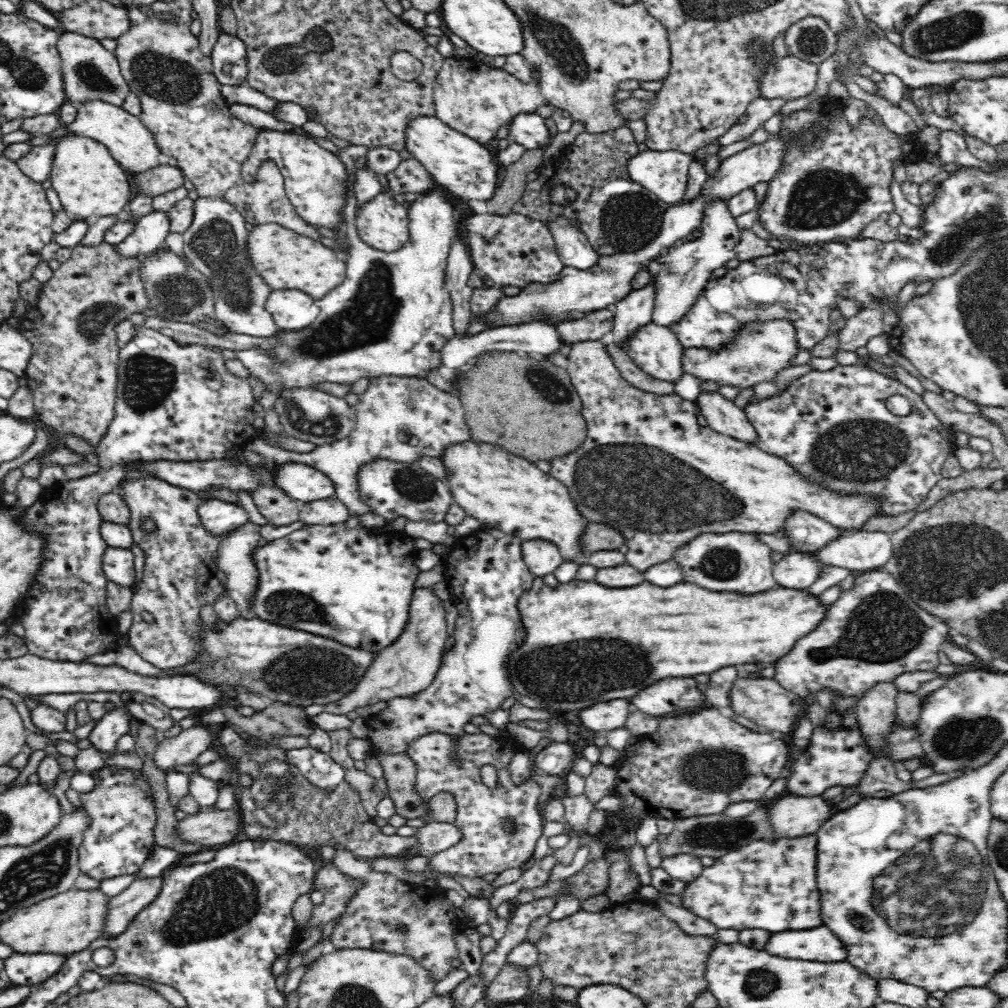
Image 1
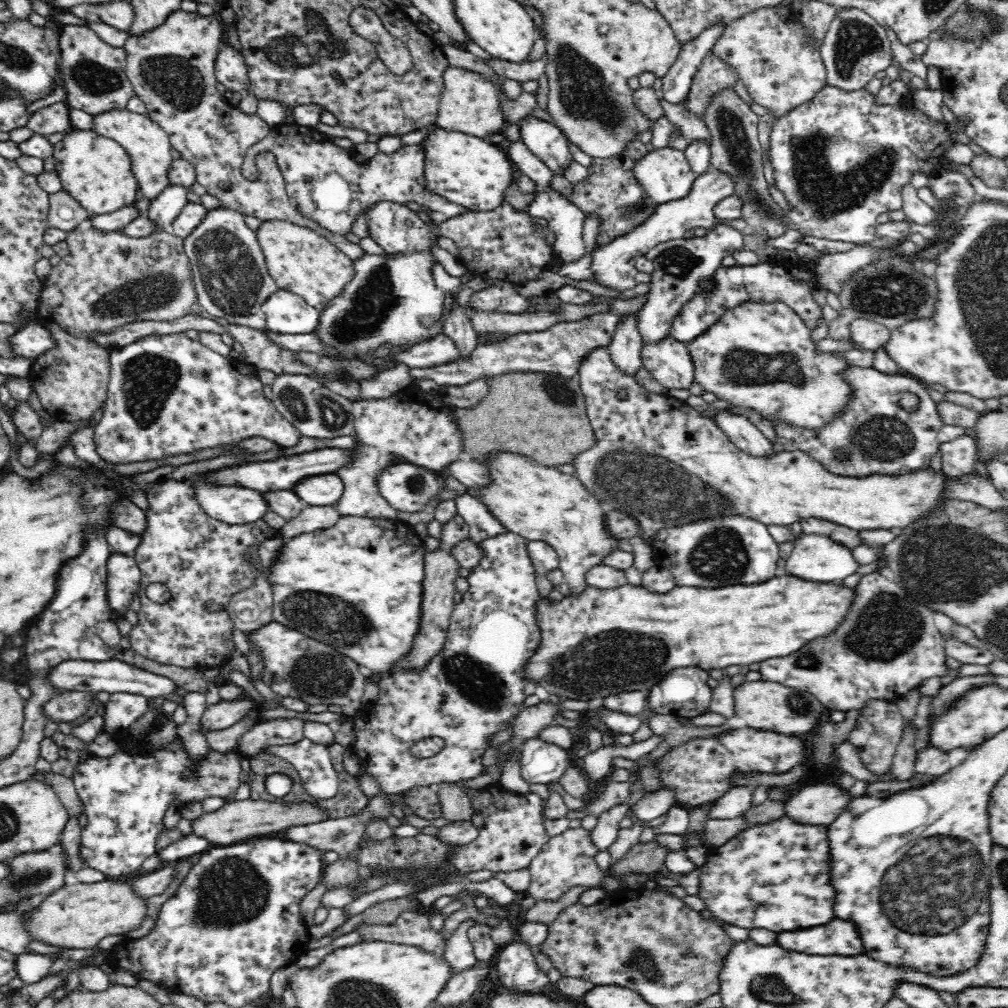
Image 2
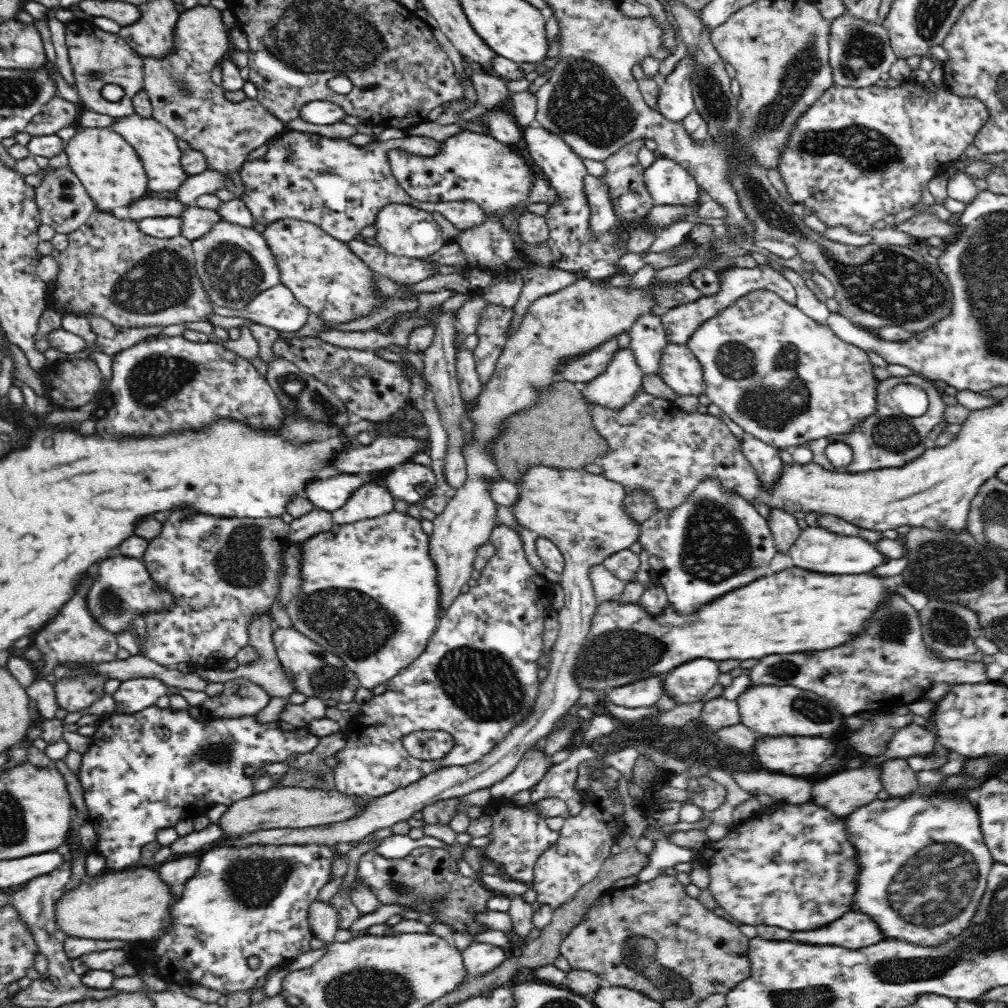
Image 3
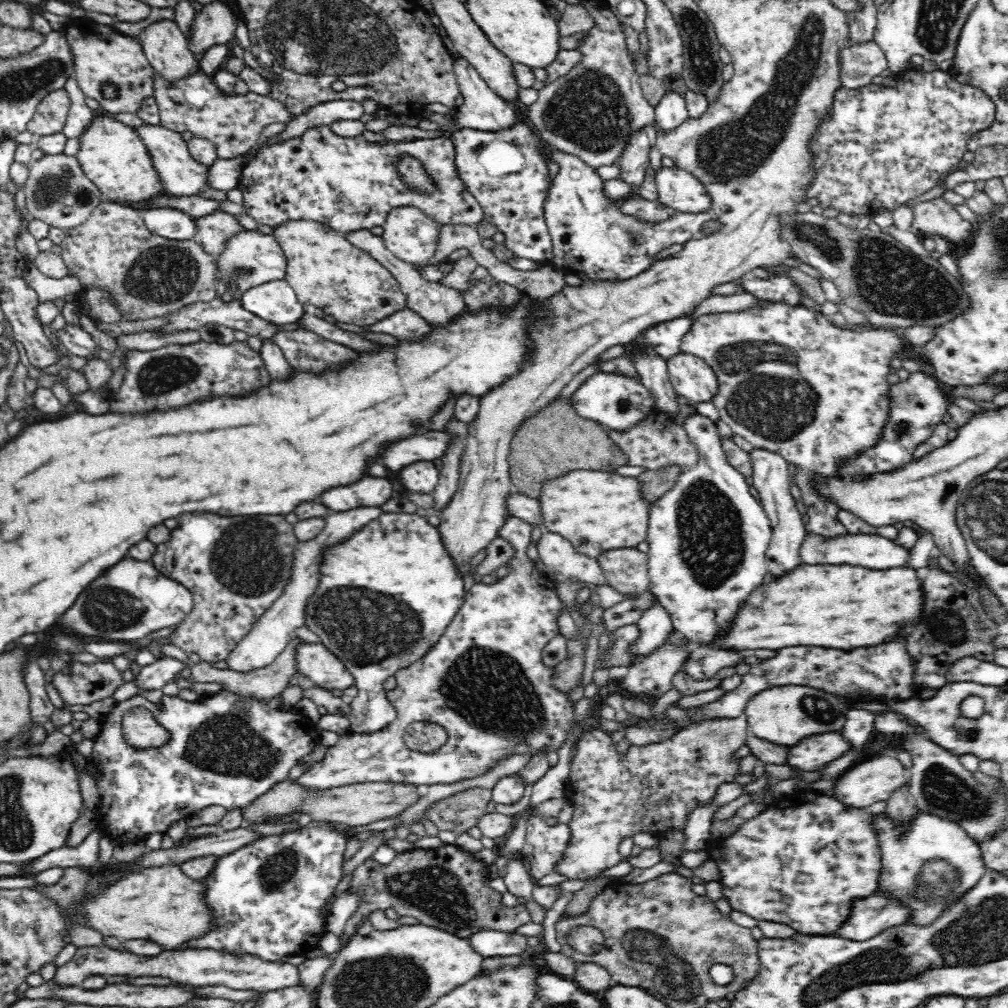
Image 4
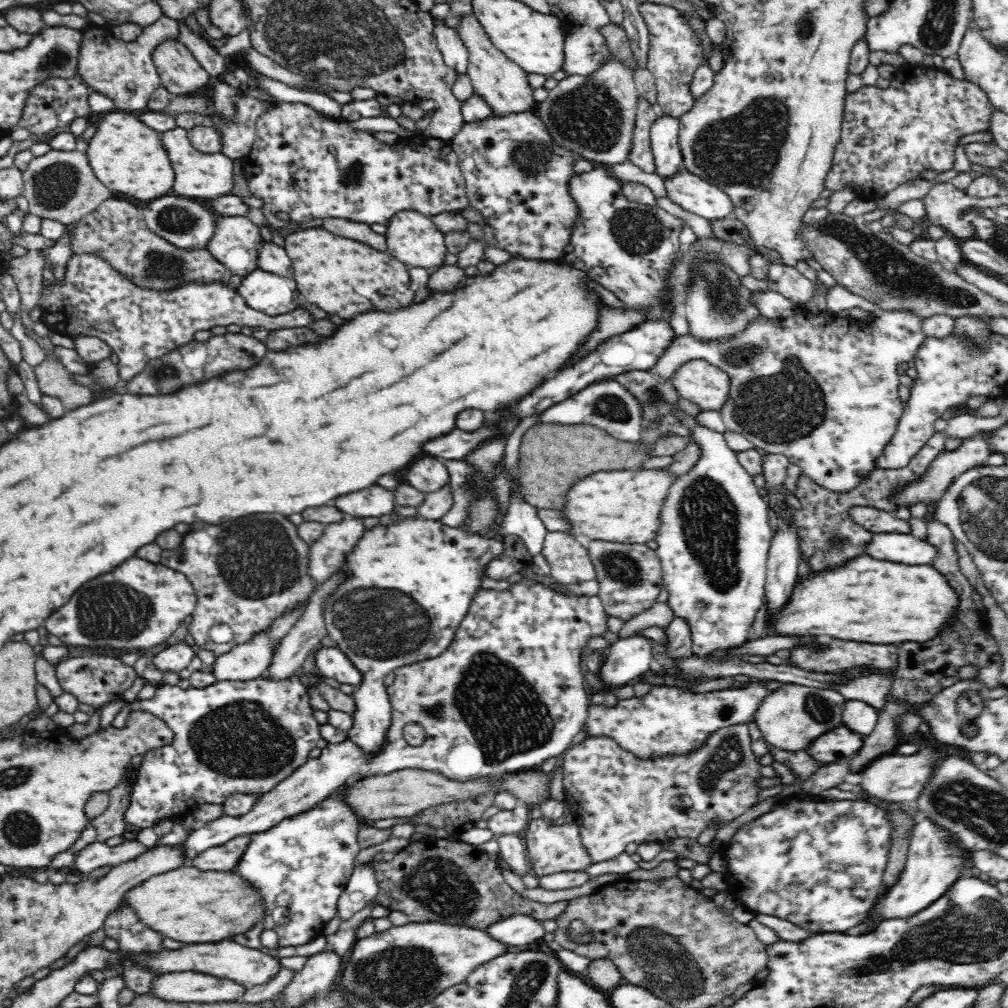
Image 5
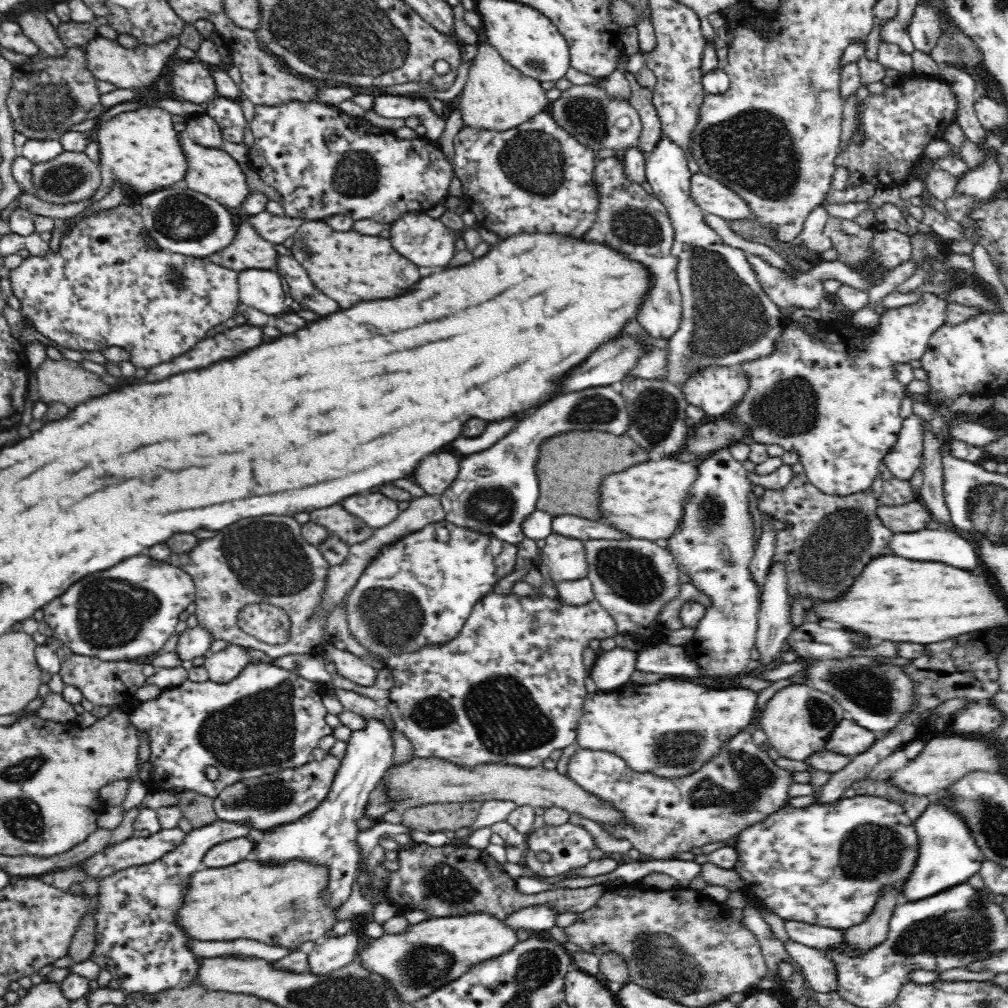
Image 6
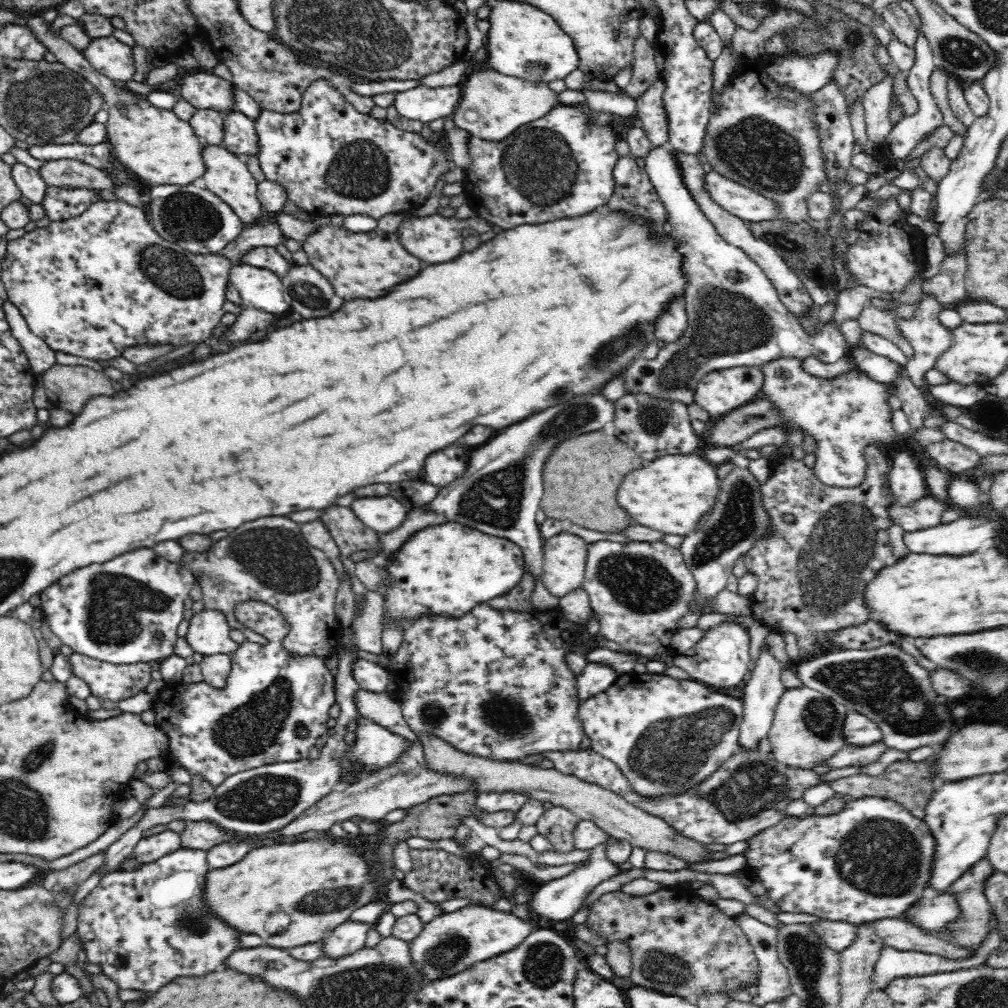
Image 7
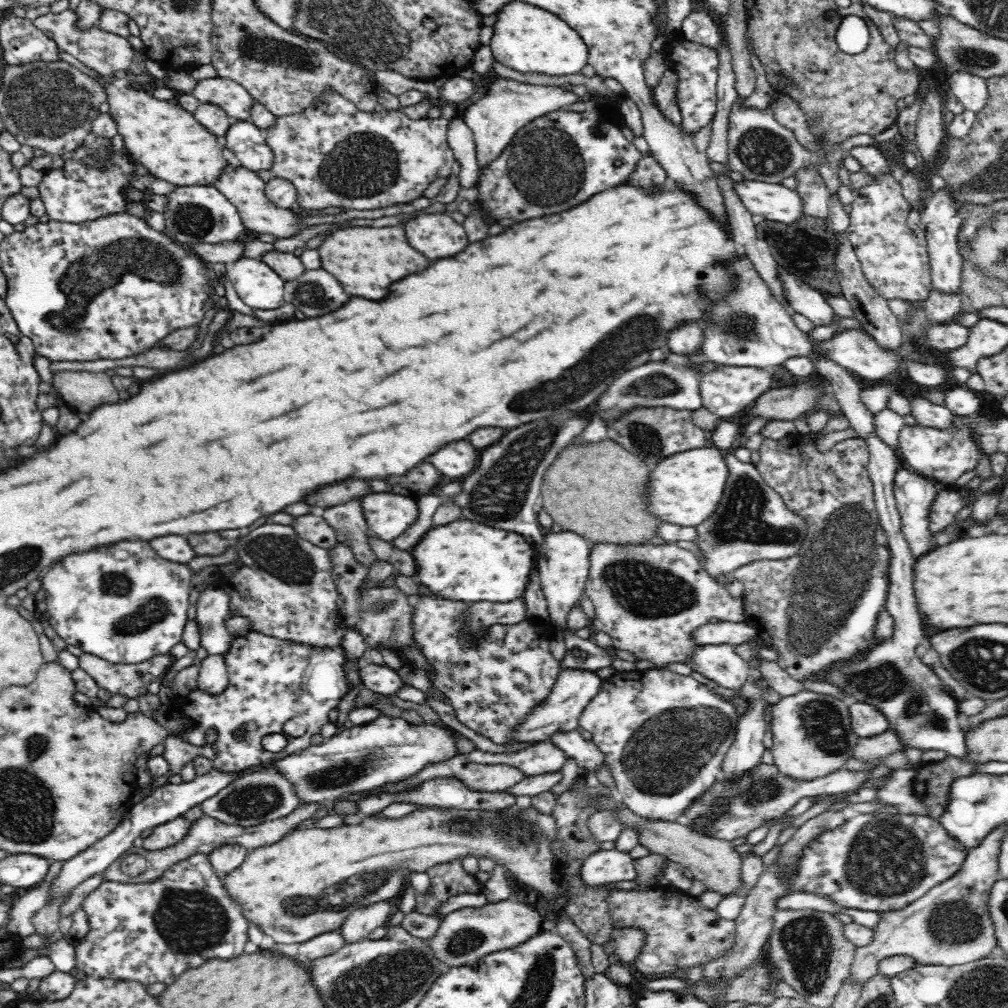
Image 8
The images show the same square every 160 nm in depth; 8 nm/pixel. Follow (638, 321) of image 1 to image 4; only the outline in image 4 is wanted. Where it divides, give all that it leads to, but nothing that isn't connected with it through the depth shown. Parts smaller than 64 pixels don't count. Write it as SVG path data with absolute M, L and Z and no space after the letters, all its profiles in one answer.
M596 371L586 378L571 396L571 403L584 419L590 419L616 431L626 431L638 425L646 414L656 407L653 396L639 378L604 371Z

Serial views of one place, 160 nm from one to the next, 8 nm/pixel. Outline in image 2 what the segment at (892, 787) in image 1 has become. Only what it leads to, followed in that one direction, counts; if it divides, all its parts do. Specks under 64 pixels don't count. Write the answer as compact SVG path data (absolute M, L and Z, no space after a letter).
M874 698L868 700L860 710L854 728L849 732L849 741L856 746L862 763L867 770L873 772L873 776L888 779L892 770L892 761L902 738L902 728L904 728L905 718L898 708L896 700L886 700L885 698Z

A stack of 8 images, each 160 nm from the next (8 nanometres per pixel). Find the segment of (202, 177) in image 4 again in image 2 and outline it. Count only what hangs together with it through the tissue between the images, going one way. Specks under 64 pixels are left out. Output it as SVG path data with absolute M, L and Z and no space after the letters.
M106 110L92 115L90 130L100 136L110 138L124 147L130 157L130 167L134 173L134 179L138 183L139 197L149 201L154 200L168 184L168 166L172 164L172 145L166 131L160 125L152 121L148 115L124 110Z

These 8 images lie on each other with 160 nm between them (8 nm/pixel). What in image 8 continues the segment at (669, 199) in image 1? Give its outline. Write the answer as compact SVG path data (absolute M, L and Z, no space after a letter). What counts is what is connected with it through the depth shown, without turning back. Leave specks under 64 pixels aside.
M740 180L732 182L734 193L751 215L790 224L802 216L802 199L784 185Z

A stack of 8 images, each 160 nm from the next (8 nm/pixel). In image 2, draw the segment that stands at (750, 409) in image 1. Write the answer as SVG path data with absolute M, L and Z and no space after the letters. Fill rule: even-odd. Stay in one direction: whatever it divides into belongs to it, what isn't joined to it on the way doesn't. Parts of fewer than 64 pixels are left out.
M849 366L840 375L844 377L844 381L850 387L848 404L834 416L830 423L820 429L802 429L802 427L788 425L786 421L782 421L782 418L776 416L774 421L770 421L776 433L775 440L772 441L774 452L802 451L810 455L812 459L816 459L816 462L820 462L829 473L841 477L864 478L873 474L905 475L928 469L932 456L939 452L941 442L937 436L944 424L938 414L936 402L926 393L926 385L907 374L892 375L872 367ZM904 393L912 393L918 397L918 408L905 410L903 406L897 404L897 400ZM842 449L848 453L846 460L835 458L835 451Z

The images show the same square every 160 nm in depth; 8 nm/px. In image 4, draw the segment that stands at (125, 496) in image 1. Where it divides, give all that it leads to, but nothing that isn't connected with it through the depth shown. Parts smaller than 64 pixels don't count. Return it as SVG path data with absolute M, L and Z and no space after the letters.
M182 514L178 518L178 528L172 530L172 536L166 544L160 544L156 548L156 552L150 558L151 564L164 576L178 581L180 585L188 589L192 593L194 604L192 610L184 616L184 618L174 624L174 630L166 636L167 643L173 644L185 652L188 656L192 653L198 654L200 660L209 662L214 665L222 666L228 655L235 649L235 646L250 632L253 625L260 620L260 617L268 610L273 602L282 594L284 587L288 584L288 578L291 573L292 548L298 544L294 532L292 532L292 524L286 522L284 516L214 516L214 520L210 518L210 514Z

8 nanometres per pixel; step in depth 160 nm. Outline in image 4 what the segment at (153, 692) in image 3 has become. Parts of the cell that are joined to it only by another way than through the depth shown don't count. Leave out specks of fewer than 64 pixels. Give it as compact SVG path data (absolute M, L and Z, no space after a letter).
M164 657L156 659L156 662L143 666L135 676L134 684L138 690L137 694L145 691L162 689L171 682L178 672L187 672L189 666L186 662Z

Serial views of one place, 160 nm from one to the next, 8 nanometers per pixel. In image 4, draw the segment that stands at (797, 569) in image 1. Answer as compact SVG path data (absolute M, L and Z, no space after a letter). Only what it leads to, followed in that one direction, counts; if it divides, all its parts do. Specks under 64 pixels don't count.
M806 532L800 546L800 559L804 564L831 564L831 566L862 566L870 570L888 570L896 566L906 566L909 550L896 544L894 540L875 534L844 534L828 538L813 532Z

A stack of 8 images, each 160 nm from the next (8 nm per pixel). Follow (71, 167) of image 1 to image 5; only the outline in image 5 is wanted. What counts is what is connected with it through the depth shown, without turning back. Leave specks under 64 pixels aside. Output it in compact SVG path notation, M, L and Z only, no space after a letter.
M112 110L100 117L96 132L83 147L92 172L114 195L118 192L151 201L171 194L174 169L162 145L160 133L144 125L136 112Z

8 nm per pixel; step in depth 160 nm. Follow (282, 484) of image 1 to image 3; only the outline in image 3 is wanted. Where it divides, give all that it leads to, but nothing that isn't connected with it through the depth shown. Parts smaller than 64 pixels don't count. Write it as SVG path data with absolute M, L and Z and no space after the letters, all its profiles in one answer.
M340 474L326 480L314 480L306 486L306 498L324 510L338 510L346 504L352 492L362 486L364 480L350 474Z

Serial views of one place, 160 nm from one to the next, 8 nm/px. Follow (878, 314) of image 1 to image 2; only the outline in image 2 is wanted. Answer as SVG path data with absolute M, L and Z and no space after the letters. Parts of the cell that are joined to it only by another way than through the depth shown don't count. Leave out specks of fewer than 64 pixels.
M856 318L849 325L849 338L854 346L861 350L876 351L880 346L885 345L891 335L891 331L880 324Z

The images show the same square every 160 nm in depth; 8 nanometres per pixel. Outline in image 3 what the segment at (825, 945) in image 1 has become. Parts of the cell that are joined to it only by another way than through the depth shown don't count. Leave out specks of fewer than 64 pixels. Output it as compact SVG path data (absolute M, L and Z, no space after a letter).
M848 912L830 926L824 926L820 930L812 932L792 932L790 940L796 942L812 942L812 944L836 945L858 950L867 946L872 946L882 941L882 933L866 914L859 912Z

